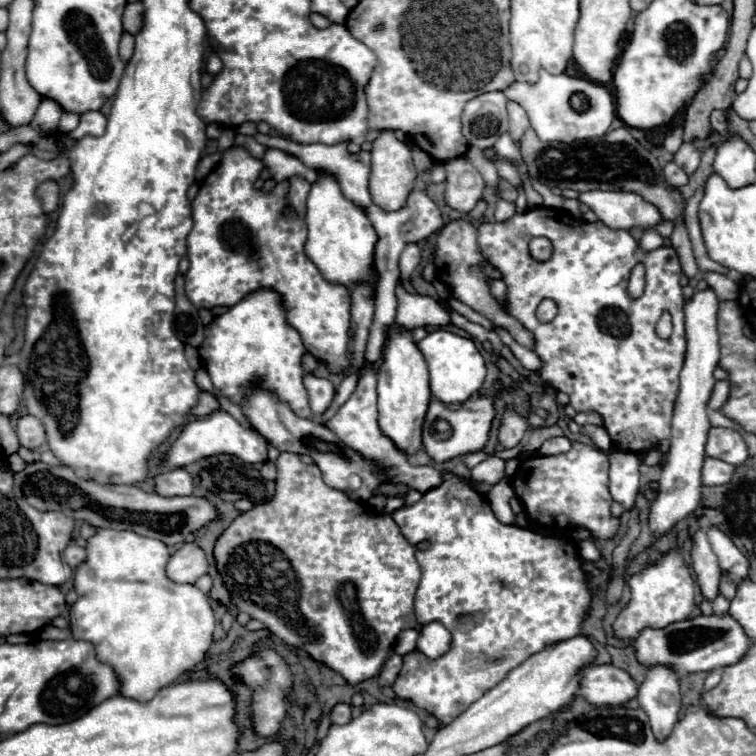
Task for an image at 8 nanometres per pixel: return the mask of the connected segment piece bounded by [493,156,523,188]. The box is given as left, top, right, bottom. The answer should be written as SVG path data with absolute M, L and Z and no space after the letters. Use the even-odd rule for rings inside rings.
M495 156L493 158L493 162L495 162L495 166L497 166L497 172L499 172L499 176L503 178L503 180L507 180L507 182L511 182L515 188L521 188L523 186L523 180L521 180L521 176L519 176L519 172L511 166L511 164L507 164L501 156Z

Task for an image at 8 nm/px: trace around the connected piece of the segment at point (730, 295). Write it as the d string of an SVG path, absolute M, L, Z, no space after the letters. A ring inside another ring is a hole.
M705 274L705 282L715 290L719 300L737 300L739 284L723 274Z

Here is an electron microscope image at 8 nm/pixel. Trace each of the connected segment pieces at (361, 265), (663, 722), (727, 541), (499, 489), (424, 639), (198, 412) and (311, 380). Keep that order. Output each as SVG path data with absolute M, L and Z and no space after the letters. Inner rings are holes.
M321 170L317 172L317 180L311 184L311 190L307 194L305 222L305 254L315 262L315 266L329 282L343 286L353 286L353 282L375 282L377 272L373 266L373 254L377 234L367 214L341 194L339 182L333 174Z
M653 666L647 670L645 682L637 694L639 708L647 714L651 730L657 740L665 740L679 720L679 678L665 666Z
M711 526L707 530L707 536L709 536L709 542L713 546L713 552L719 558L721 570L731 574L735 582L737 582L737 578L745 578L747 570L749 570L749 560L741 554L741 550L733 544L733 540L715 526Z
M501 480L499 484L495 484L491 488L491 492L487 494L489 502L491 502L491 508L493 512L497 514L497 518L503 522L503 524L517 524L517 516L511 512L509 508L509 498L513 496L513 488L507 480Z
M429 622L421 628L417 650L427 658L439 658L451 648L451 632L441 622Z
M201 392L201 394L199 394L199 402L197 402L197 406L191 410L191 414L193 414L193 416L207 416L207 414L211 414L211 412L217 410L217 408L219 408L217 398L215 398L213 394L209 394L209 392Z
M305 374L303 384L305 384L307 392L309 392L309 400L317 402L317 414L321 416L327 410L327 406L331 404L331 400L333 400L333 394L335 394L333 384L327 378L317 378L313 374Z

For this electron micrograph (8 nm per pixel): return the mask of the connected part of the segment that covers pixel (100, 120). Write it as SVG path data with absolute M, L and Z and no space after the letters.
M93 110L83 112L83 114L81 114L81 122L79 122L79 126L77 126L69 136L75 138L75 140L83 138L85 134L101 136L101 134L105 132L105 122L107 122L107 118L105 118L101 112L93 112Z

